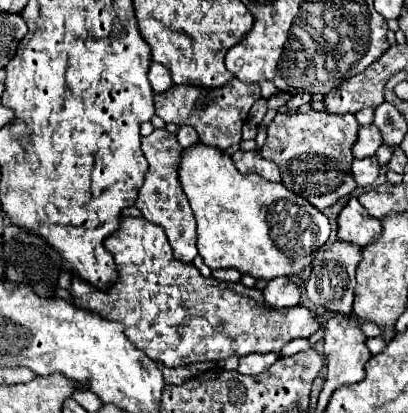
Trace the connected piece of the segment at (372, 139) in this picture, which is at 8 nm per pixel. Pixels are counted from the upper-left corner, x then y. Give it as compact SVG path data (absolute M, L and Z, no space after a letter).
M374 124L370 126L362 126L358 130L358 140L354 142L354 158L368 158L368 156L374 156L376 150L380 148L382 144L382 136L378 132L378 128L374 128Z

